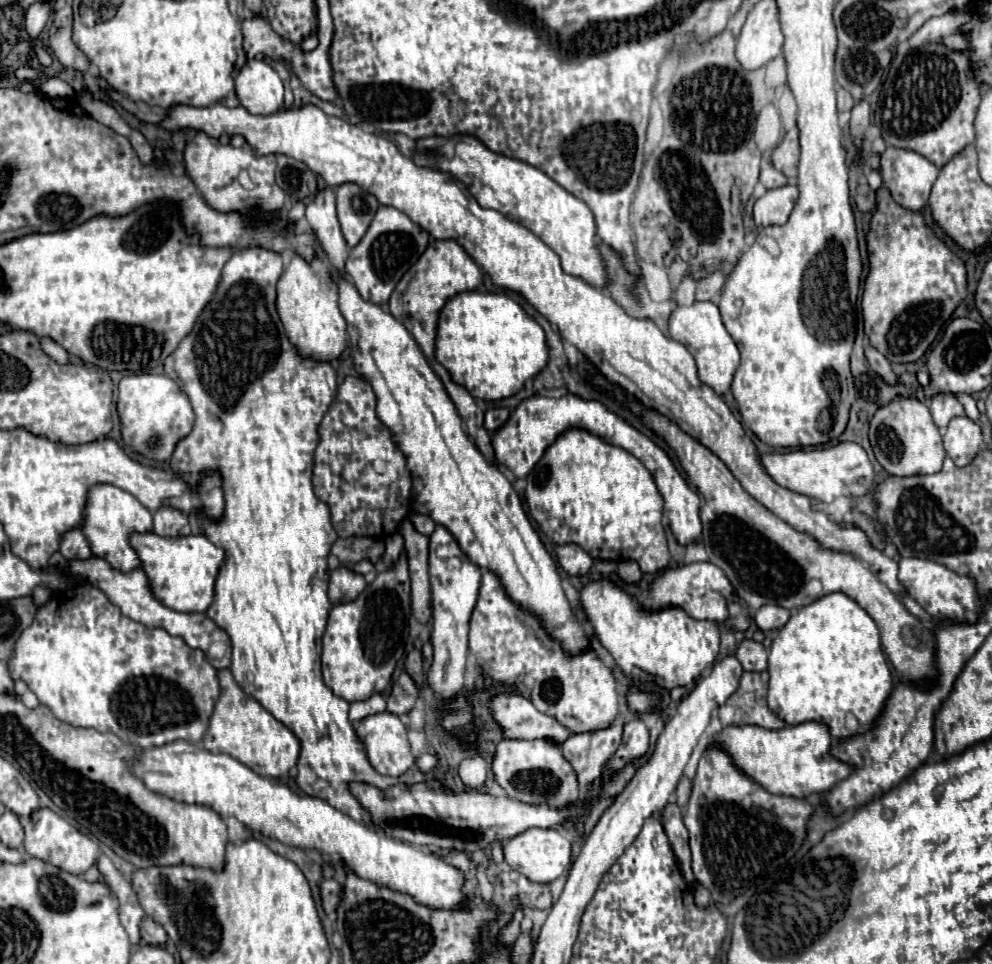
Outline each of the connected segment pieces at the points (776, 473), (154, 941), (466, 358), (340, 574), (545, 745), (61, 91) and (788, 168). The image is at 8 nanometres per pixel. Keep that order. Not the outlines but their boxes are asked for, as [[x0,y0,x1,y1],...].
[[760,443,878,503],[142,917,168,947],[436,291,548,401],[328,565,366,605],[492,739,578,805],[38,77,76,97],[772,129,800,177]]

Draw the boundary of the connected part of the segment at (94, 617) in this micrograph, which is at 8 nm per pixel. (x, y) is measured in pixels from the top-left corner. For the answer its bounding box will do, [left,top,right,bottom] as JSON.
[8,583,220,749]

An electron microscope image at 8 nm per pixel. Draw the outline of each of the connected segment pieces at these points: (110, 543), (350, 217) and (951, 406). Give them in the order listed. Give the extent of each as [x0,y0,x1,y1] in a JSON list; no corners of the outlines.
[[82,483,152,571],[336,183,380,247],[930,393,964,427]]

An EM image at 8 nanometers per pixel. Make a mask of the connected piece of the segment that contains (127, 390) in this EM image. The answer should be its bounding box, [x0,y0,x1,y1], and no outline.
[116,373,194,463]

